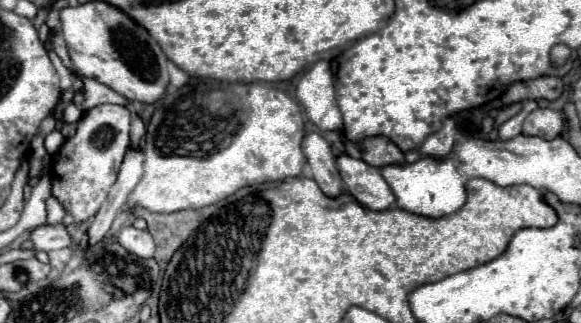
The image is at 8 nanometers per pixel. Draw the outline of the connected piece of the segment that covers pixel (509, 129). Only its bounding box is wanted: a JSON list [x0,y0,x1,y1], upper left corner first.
[498,102,538,140]

